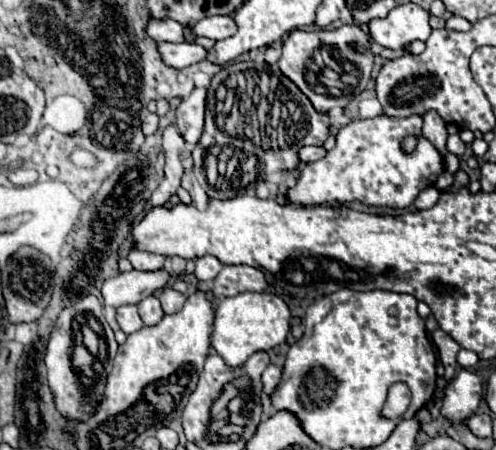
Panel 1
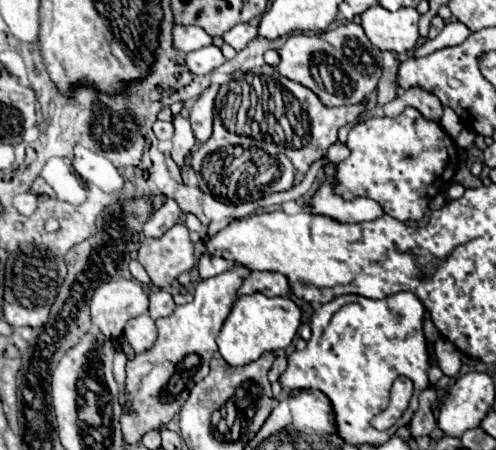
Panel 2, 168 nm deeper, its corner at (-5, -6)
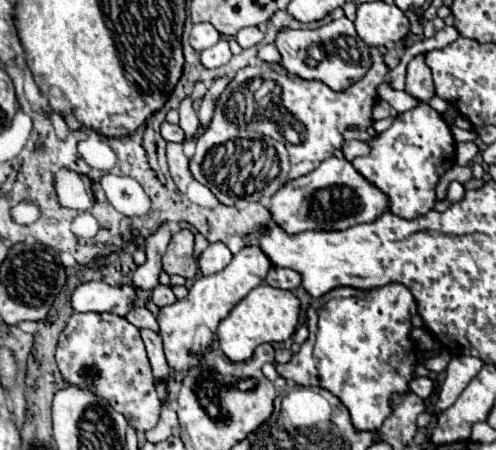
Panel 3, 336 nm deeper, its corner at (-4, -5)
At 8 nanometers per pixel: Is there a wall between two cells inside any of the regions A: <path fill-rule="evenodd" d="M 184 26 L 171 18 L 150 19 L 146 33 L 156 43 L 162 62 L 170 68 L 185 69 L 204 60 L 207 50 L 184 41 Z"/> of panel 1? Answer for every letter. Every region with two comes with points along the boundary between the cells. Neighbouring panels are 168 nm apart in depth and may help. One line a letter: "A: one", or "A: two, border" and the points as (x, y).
A: two, border (183, 41), (158, 41), (156, 43)

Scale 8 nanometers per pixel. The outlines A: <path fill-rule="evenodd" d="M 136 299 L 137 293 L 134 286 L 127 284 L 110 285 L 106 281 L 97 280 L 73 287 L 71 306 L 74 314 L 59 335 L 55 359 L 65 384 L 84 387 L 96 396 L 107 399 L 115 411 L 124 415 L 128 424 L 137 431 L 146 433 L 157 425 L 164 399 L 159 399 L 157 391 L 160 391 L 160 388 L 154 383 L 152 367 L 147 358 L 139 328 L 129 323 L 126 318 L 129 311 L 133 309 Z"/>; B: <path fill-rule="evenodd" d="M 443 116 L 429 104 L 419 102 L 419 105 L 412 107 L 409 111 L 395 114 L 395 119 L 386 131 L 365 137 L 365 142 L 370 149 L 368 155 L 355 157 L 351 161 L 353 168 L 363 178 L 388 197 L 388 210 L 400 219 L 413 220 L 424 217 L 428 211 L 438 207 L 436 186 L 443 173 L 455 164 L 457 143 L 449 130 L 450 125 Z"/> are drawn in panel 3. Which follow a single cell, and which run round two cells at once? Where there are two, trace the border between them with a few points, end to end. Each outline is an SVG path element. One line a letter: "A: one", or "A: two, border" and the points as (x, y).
A: two, border (74, 312), (111, 312), (125, 318)
B: one

